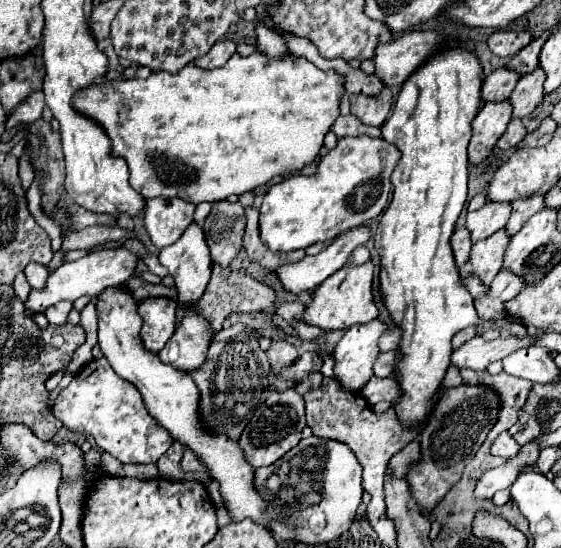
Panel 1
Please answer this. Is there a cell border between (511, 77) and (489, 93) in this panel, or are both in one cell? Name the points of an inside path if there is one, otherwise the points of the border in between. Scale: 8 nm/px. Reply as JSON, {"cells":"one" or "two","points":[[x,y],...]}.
{"cells":"one","points":[[499,81]]}

